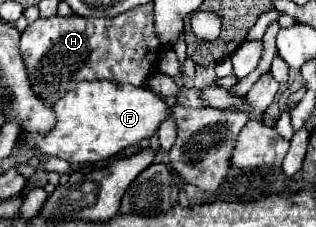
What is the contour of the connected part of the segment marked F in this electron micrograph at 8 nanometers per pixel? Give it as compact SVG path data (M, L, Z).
M113 81L81 83L75 91L69 91L55 105L57 125L47 135L27 135L25 141L31 147L39 147L43 153L65 159L69 163L97 163L105 161L123 149L151 139L159 125L169 117L171 105L151 89L131 87Z

